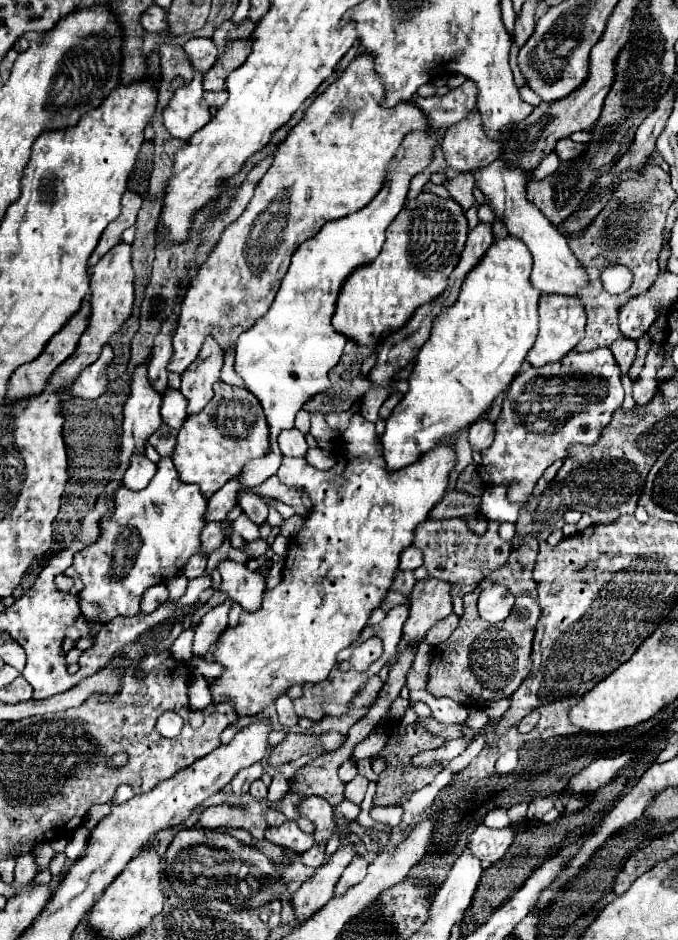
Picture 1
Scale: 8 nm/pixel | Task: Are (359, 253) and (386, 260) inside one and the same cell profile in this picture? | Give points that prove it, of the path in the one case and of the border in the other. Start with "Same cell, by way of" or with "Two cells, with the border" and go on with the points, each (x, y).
Two cells, with the border (346, 278), (350, 276), (353, 269), (362, 266), (362, 264), (373, 262), (376, 259), (386, 241), (386, 232)

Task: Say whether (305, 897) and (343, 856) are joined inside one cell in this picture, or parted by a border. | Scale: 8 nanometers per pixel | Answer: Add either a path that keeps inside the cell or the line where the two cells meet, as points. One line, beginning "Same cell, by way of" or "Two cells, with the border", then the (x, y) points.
Same cell, by way of (327, 880)

